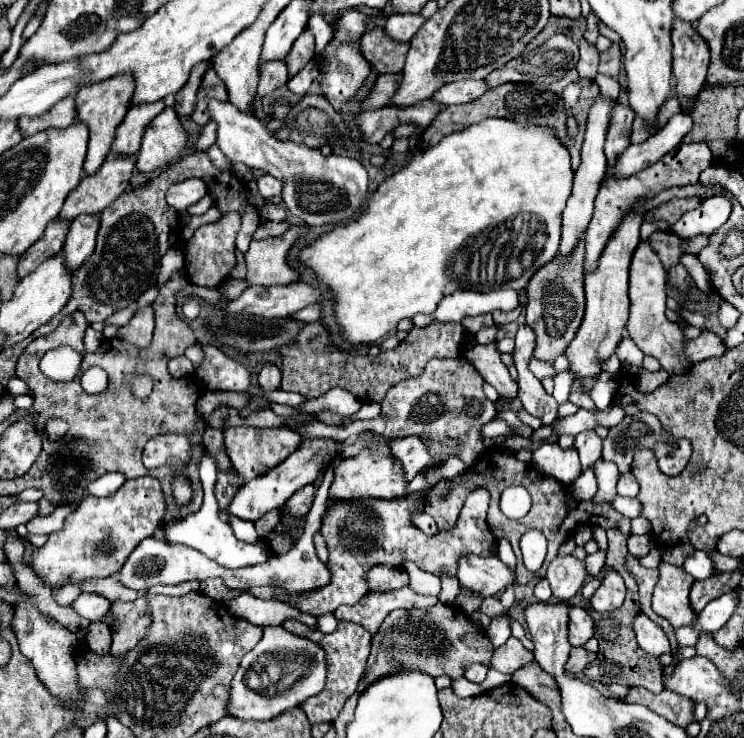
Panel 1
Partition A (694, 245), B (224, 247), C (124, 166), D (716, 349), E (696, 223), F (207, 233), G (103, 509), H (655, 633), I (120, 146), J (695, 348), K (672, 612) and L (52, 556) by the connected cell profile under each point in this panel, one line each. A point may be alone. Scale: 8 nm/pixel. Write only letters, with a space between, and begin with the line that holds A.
A
B F
C
D J
E
G L
H
I
K

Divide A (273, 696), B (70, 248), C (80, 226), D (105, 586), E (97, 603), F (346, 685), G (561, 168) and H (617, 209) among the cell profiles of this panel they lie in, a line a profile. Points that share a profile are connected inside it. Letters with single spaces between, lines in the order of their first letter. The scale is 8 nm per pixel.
A
B C
D
E
F
G
H

